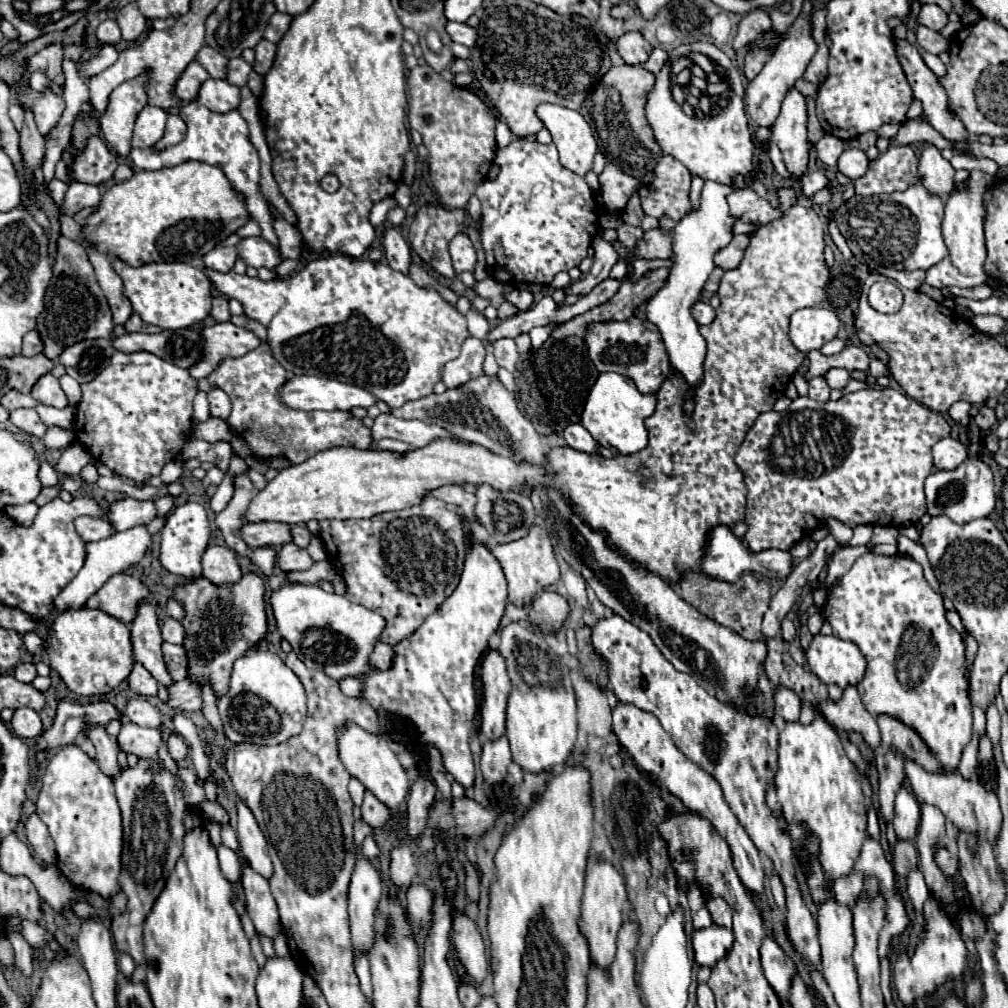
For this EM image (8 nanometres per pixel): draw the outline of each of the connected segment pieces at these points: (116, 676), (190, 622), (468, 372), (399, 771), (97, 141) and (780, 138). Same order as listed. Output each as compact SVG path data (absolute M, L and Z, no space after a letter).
M76 609L76 613L60 613L50 629L46 645L50 667L58 671L66 687L78 695L106 695L128 679L134 667L130 627L100 609Z
M248 573L236 585L216 587L208 579L200 577L186 585L178 585L176 599L184 605L186 617L182 625L186 627L184 649L188 651L188 673L198 685L204 679L212 681L216 695L228 689L228 673L232 671L232 661L242 657L266 635L266 613L264 613L264 581Z
M468 337L464 341L462 351L458 359L446 363L442 381L446 383L446 389L458 389L460 385L480 377L482 373L482 361L484 361L484 343L476 337Z
M346 723L336 729L336 743L338 743L338 757L350 777L358 779L368 791L372 791L390 811L396 811L400 803L406 799L410 791L410 783L406 771L402 769L396 753L388 747L384 735L372 735L354 723Z
M90 137L86 149L70 165L70 177L84 183L104 183L118 167L116 155L112 155L100 137Z
M792 87L780 107L780 115L772 125L772 141L780 147L788 171L798 177L808 169L808 139L806 139L806 101Z

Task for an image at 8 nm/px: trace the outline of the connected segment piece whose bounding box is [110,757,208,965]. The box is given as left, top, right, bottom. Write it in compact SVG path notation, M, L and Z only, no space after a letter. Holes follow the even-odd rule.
M138 759L136 767L120 769L112 777L116 785L116 797L122 811L124 827L124 849L122 849L122 871L120 885L128 897L128 907L120 917L112 919L110 931L118 951L128 953L140 965L144 959L142 943L142 925L150 913L154 901L162 893L178 857L184 849L184 835L188 833L184 825L184 813L192 805L202 805L206 799L204 789L198 783L196 771L190 767L178 767L176 773L170 773L160 759ZM176 779L182 779L182 787L176 785Z

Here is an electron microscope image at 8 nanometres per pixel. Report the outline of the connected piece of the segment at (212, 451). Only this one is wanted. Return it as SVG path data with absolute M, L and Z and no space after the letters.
M192 437L184 443L184 449L180 451L180 459L190 459L190 457L196 457L200 461L210 461L218 469L226 471L230 457L232 457L232 449L230 449L230 443L226 443L226 441L208 443L208 441L200 441L200 439Z

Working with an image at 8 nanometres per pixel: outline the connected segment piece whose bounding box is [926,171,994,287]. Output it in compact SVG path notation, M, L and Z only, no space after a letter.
M970 171L966 183L962 189L954 189L946 201L944 209L944 221L942 221L942 235L944 243L950 251L946 259L936 263L934 267L928 269L926 273L926 283L932 287L976 287L986 281L984 273L984 259L986 259L986 247L984 247L984 217L986 217L986 207L984 207L984 193L992 185L994 177L984 173L984 171Z

